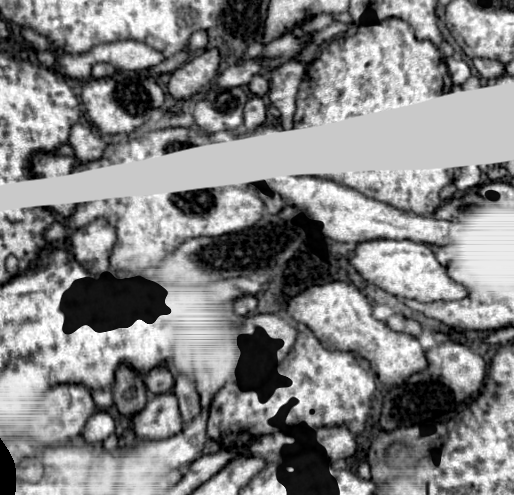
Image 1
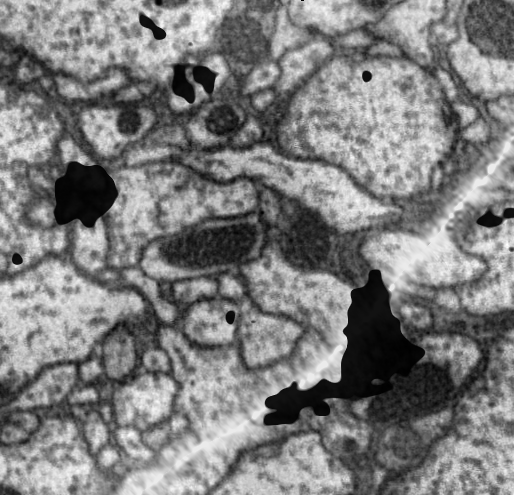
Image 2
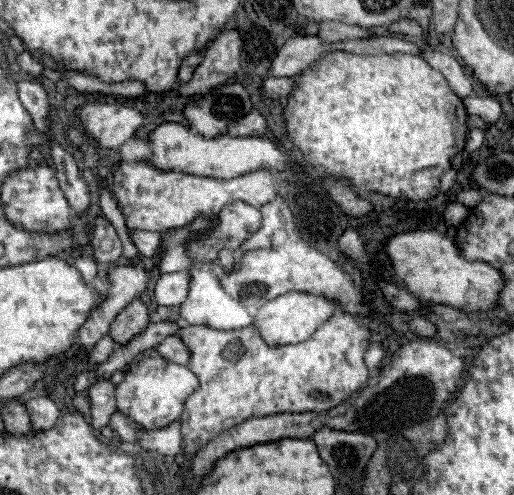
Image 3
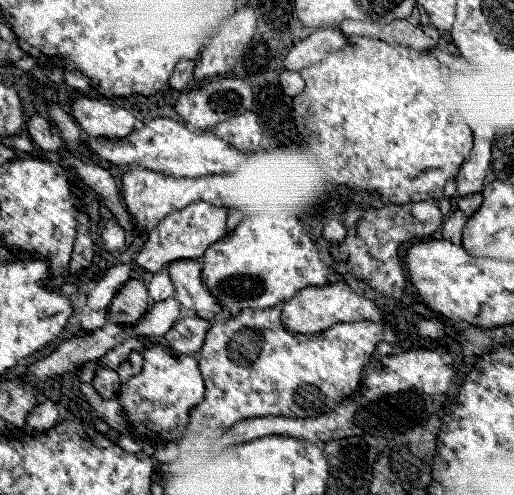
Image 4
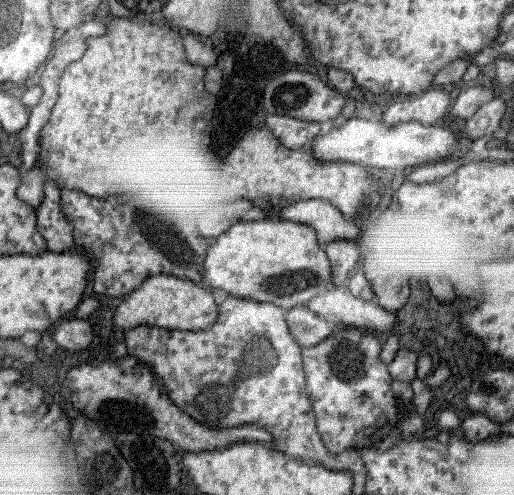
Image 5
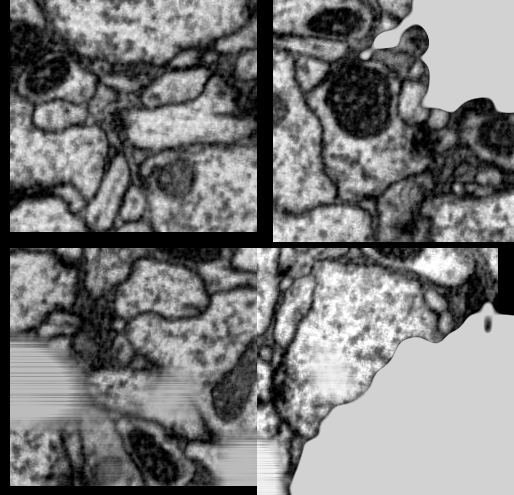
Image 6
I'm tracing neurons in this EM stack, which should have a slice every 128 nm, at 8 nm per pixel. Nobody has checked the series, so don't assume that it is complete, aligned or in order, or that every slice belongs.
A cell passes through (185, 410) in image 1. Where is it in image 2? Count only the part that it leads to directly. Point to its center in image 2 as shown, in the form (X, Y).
(222, 398)

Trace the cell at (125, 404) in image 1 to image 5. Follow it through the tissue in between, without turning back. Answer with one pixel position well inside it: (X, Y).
(388, 276)

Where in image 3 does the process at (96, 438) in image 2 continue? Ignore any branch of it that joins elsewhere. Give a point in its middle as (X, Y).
(102, 393)

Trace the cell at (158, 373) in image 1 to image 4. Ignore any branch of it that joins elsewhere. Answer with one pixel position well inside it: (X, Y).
(187, 338)

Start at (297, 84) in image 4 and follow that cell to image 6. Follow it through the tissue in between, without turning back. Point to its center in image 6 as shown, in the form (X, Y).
(445, 325)

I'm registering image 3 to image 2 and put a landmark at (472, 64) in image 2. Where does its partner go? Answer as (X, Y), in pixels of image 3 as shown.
(479, 57)

